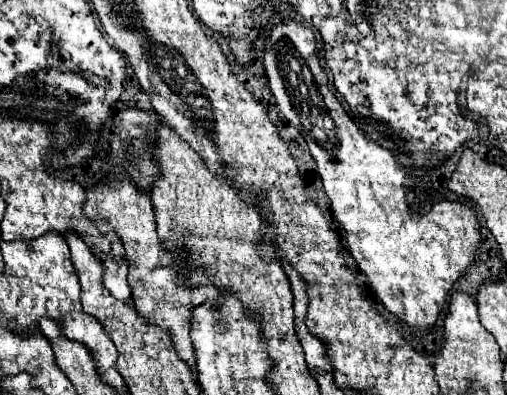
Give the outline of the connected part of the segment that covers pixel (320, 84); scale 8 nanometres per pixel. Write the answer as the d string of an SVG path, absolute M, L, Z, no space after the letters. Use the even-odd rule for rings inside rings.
M288 18L270 28L268 40L264 40L264 70L270 82L270 90L276 98L276 106L308 142L308 148L318 164L318 172L324 184L324 192L332 202L332 214L346 232L348 248L358 268L368 276L372 290L378 300L408 326L426 330L438 320L438 314L446 302L452 284L464 274L480 246L480 224L476 210L464 202L436 202L432 212L414 212L406 198L404 178L406 168L396 160L396 156L378 146L374 140L366 138L364 132L346 114L340 100L328 86L324 68L320 66L316 36L310 28L294 18Z

